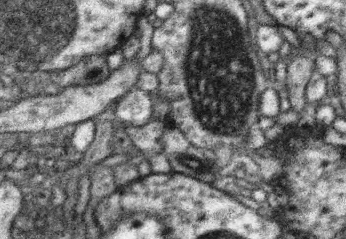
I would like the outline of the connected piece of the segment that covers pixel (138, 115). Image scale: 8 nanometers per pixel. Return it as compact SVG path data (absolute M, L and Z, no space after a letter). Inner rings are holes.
M134 86L116 102L115 116L128 125L141 127L151 122L153 98L151 93Z

